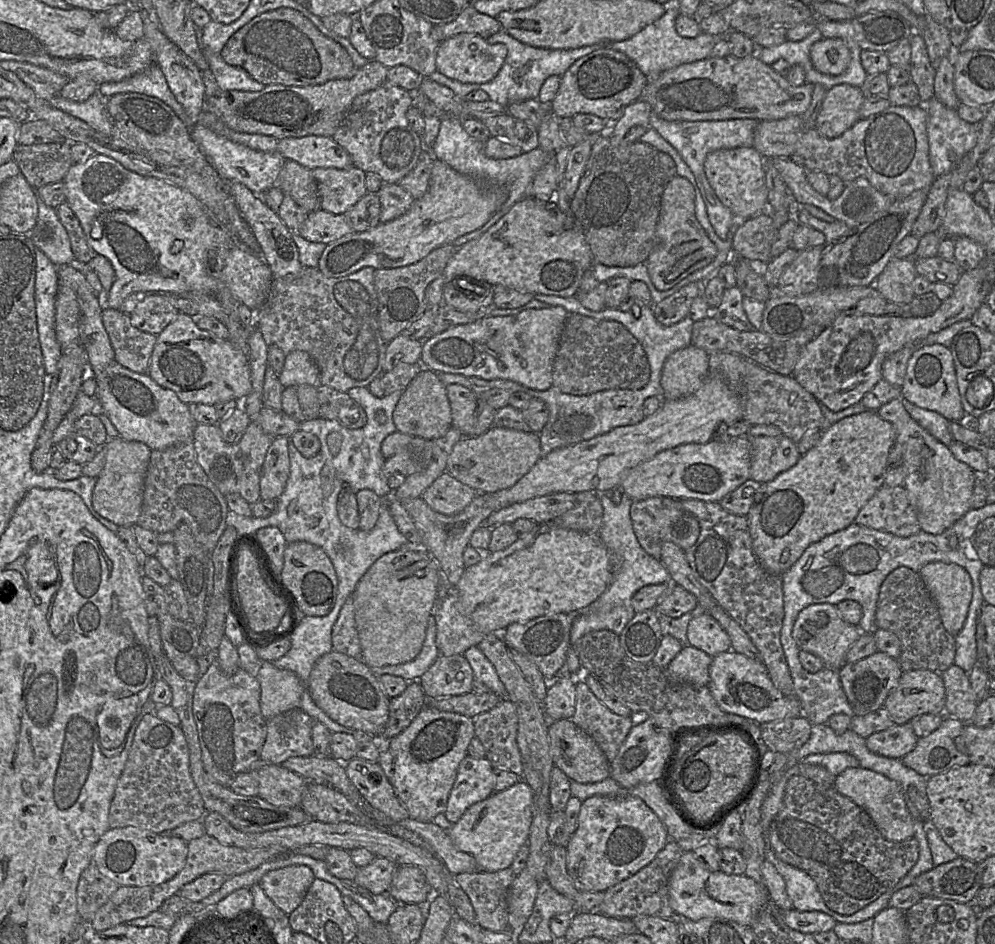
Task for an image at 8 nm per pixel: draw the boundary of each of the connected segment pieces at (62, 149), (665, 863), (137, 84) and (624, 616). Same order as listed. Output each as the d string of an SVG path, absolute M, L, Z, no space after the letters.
M65 140L47 144L18 144L11 159L36 190L47 184L63 181L73 164L70 147L71 143Z
M669 840L648 865L631 877L608 888L597 911L605 916L619 919L633 919L639 915L672 918L674 911L669 905L668 882L684 852L678 842Z
M153 63L145 70L119 82L105 82L98 86L105 98L120 93L140 93L160 99L167 104L187 126L187 115L171 92L161 68Z
M612 490L596 493L599 495L603 507L603 520L599 536L610 554L612 580L605 592L594 602L577 611L580 614L574 619L570 630L570 645L572 646L581 637L592 631L609 630L620 635L636 614L631 605L633 595L644 586L668 583L671 579L663 564L646 553L635 536L630 517L633 500L624 493L621 502L614 504L608 498Z

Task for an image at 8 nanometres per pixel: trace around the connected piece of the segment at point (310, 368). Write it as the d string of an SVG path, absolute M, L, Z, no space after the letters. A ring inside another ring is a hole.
M294 350L285 356L284 368L278 375L279 382L284 387L318 386L319 377L320 370L314 359L300 350Z

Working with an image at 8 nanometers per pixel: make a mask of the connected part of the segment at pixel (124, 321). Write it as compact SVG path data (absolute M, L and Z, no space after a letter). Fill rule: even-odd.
M108 307L102 311L102 322L114 350L115 361L133 372L148 374L157 335L140 331L131 324L128 314Z

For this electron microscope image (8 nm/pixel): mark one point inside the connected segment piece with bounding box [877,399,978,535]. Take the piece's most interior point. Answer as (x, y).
(939, 487)

